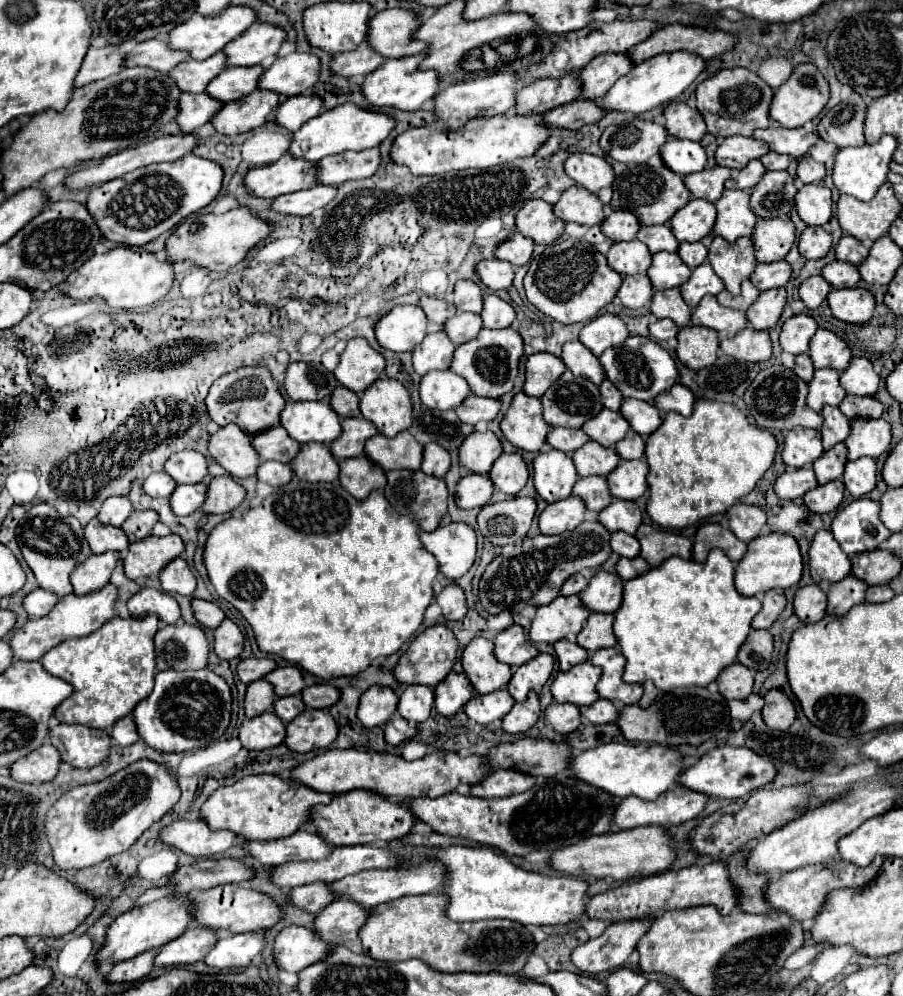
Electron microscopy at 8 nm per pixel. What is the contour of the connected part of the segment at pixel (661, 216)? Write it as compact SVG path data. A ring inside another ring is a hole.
M635 166L615 178L611 206L613 206L613 210L633 212L643 226L653 226L653 224L667 224L671 220L671 216L679 208L683 208L689 200L691 200L689 190L685 188L683 178L675 172L671 172L667 166L661 166L661 168ZM655 188L657 188L657 198L655 198Z

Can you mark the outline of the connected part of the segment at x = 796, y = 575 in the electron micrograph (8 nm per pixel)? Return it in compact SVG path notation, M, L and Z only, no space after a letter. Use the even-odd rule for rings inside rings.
M779 532L761 534L747 544L743 562L737 562L735 566L735 588L743 596L755 596L767 590L783 590L787 586L793 586L799 582L801 574L803 574L803 560L795 538Z

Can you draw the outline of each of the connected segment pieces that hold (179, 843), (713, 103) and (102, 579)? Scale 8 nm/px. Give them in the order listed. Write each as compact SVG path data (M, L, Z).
M201 818L193 820L177 820L171 826L165 826L159 832L159 838L167 846L175 846L181 852L199 858L221 854L233 846L235 834L231 830L209 830Z
M731 68L721 70L697 86L697 110L705 118L707 132L713 136L751 136L755 128L769 126L769 104L773 90L751 70Z
M105 552L99 556L89 556L71 574L73 594L83 596L83 594L91 594L91 592L101 590L109 582L109 576L111 576L119 556L121 554L117 554L117 552Z

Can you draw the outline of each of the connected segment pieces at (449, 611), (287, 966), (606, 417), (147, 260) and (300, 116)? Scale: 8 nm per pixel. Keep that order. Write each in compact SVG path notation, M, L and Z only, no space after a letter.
M451 584L447 588L443 588L443 592L439 592L435 596L435 602L441 606L443 610L443 618L449 622L461 620L467 612L467 604L465 604L465 594L457 584Z
M287 926L275 940L275 960L281 970L299 972L313 962L323 962L331 946L313 934L313 928Z
M603 408L597 416L593 416L589 422L585 422L585 426L581 426L581 430L591 440L599 442L601 446L607 446L607 438L609 438L609 446L615 446L615 442L619 442L627 434L629 422L619 412Z
M117 246L105 254L91 256L81 268L69 274L69 290L67 294L75 300L89 300L89 298L103 298L109 306L131 310L137 306L147 306L161 300L173 286L175 274L173 264L169 260L159 260L157 254L145 248L129 248Z
M309 92L301 96L289 96L281 100L277 108L277 124L287 130L299 130L309 118L315 118L323 108L323 98Z

